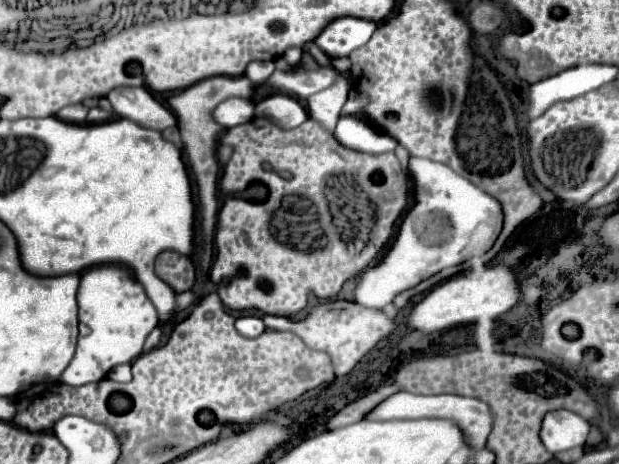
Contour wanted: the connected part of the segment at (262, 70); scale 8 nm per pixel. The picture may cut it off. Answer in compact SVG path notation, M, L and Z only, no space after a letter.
M253 61L247 65L245 77L249 77L253 83L259 81L267 81L267 77L275 71L275 63L273 61Z

